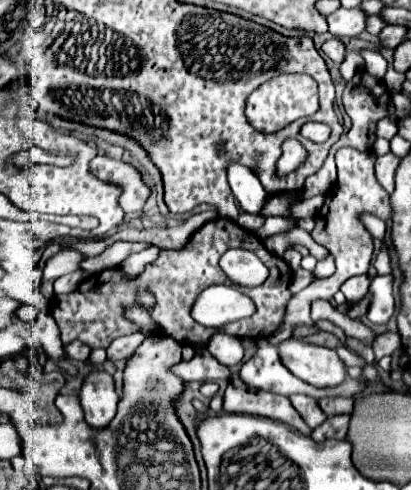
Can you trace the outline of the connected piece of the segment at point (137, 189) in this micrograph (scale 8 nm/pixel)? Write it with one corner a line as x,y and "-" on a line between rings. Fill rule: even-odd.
98,154
90,160
90,172
106,182
114,182
122,188
120,194
120,206
122,210
140,210
150,196
150,188
142,182
140,172
120,160
106,158
104,154

